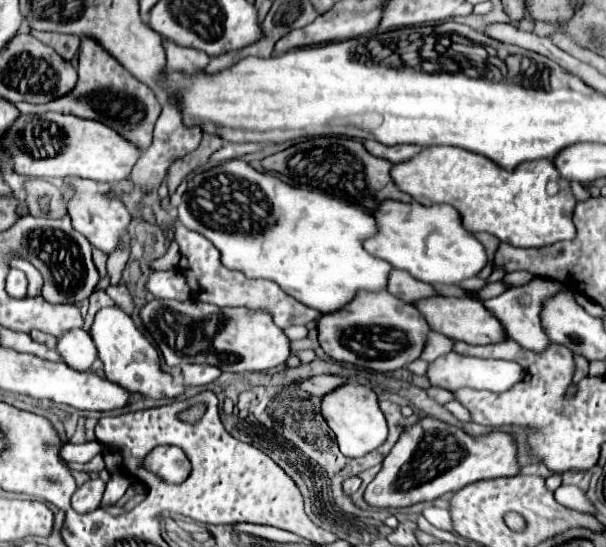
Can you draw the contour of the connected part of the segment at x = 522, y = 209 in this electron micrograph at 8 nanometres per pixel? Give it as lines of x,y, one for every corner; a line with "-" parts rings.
426,146
418,156
402,164
394,164
390,170
394,182
402,192
412,196
416,202
424,206
434,204
450,204
462,216
462,224
468,232
488,232
496,236
500,242
508,242
520,248
542,248
552,246
562,240
572,240
576,236
576,228
572,224
572,208
576,204
574,194
570,192
568,180
564,180
550,160
534,160
530,164
522,164
522,168
504,170
496,166
492,160
452,146

